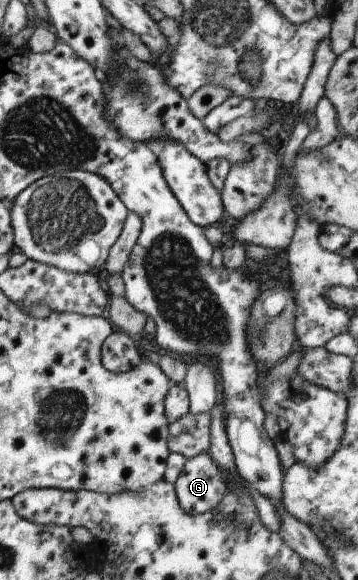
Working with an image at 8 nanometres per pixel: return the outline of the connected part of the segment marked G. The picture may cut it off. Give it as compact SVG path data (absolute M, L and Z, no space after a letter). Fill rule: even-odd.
M207 452L187 459L174 486L182 510L193 515L216 508L231 489L227 477Z

